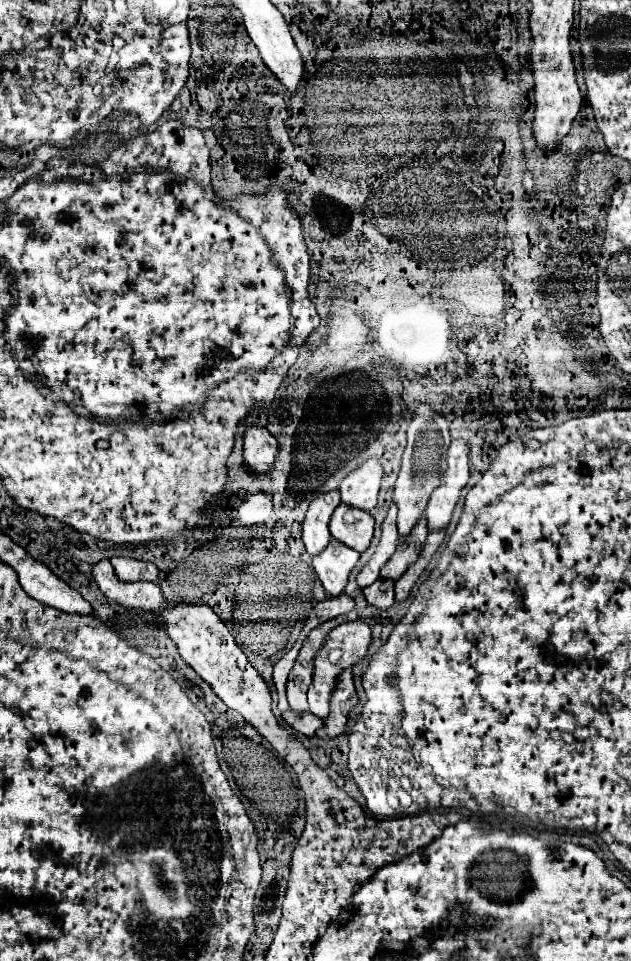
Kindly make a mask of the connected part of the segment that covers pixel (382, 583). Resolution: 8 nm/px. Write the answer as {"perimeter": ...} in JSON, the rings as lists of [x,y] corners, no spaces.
{"perimeter":[[[378,578],[376,584],[368,586],[368,588],[362,588],[368,604],[376,606],[376,608],[390,608],[394,604],[394,584],[392,580],[384,580],[384,578]]]}

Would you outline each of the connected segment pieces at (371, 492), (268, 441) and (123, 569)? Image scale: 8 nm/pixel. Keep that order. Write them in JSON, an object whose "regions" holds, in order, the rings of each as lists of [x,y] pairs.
{"regions":[[[[370,458],[358,468],[354,468],[340,484],[342,502],[350,504],[352,508],[372,512],[376,508],[382,474],[384,474],[382,464],[376,458]]],[[[248,426],[244,432],[244,462],[254,472],[266,472],[278,454],[278,442],[266,426]]],[[[112,558],[110,562],[114,566],[116,576],[124,582],[138,582],[138,580],[156,582],[158,580],[158,568],[152,562],[142,562],[134,558]]]]}

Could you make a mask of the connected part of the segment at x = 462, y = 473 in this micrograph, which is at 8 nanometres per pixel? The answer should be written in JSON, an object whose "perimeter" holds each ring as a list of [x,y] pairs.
{"perimeter":[[[462,438],[452,440],[448,458],[446,458],[444,476],[440,480],[440,486],[432,492],[426,512],[424,512],[426,520],[428,520],[428,530],[440,530],[440,528],[448,526],[454,506],[460,498],[460,492],[468,484],[468,476],[470,476],[468,452],[470,452],[470,448],[468,448],[466,440],[462,440]]]}

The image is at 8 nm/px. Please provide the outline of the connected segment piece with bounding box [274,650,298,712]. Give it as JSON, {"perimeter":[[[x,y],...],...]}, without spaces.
{"perimeter":[[[288,650],[288,652],[274,664],[274,686],[276,686],[276,692],[278,692],[278,710],[280,710],[280,712],[288,710],[288,702],[286,702],[286,678],[288,678],[288,672],[292,670],[292,666],[294,666],[296,656],[298,656],[298,652]]]}

